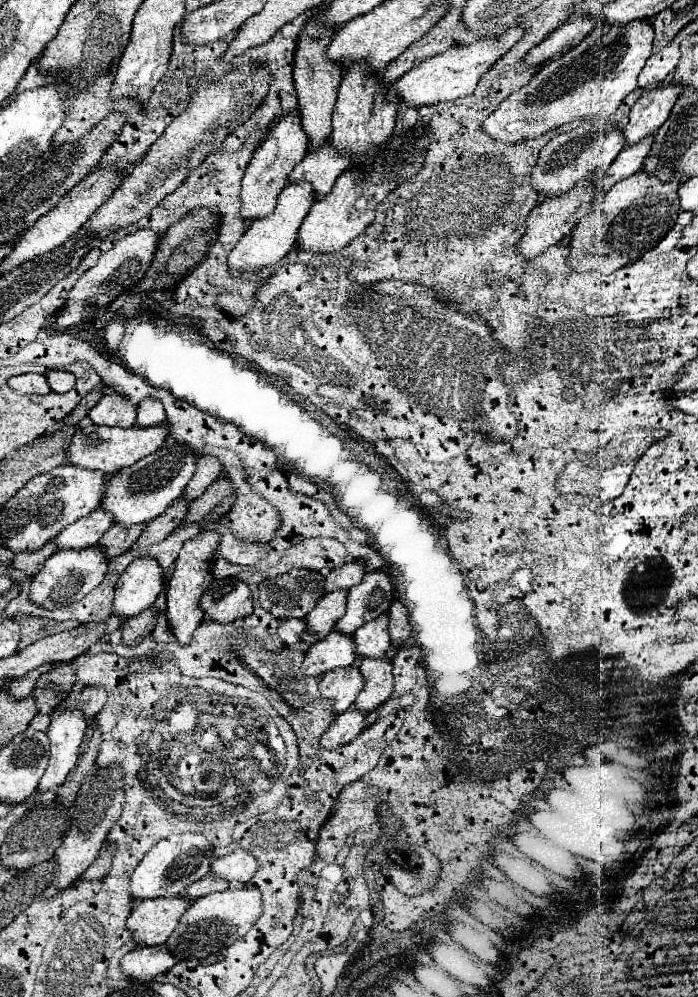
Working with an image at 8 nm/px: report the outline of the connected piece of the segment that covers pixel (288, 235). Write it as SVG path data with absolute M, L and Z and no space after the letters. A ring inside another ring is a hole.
M297 181L287 185L277 199L275 211L263 219L255 219L247 229L247 233L237 243L237 247L229 253L229 267L233 275L239 275L247 267L269 267L279 263L293 249L297 241L297 231L313 203L315 203L315 193L311 189L311 183Z

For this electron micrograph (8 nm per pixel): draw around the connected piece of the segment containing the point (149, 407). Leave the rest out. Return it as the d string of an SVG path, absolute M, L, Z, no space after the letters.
M145 397L139 407L137 407L137 425L147 427L147 425L161 425L165 423L165 409L159 399Z

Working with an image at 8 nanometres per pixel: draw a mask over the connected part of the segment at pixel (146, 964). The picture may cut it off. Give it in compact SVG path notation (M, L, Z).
M141 945L139 949L133 949L121 959L123 973L131 977L133 981L149 981L155 979L159 973L167 973L177 959L161 945L155 947L145 947Z

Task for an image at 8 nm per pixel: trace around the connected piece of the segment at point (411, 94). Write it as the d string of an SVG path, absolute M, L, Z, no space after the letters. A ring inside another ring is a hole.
M519 23L517 27L507 29L501 37L487 37L487 39L477 39L471 45L455 45L447 49L445 53L439 53L431 59L425 59L421 65L413 67L409 73L405 73L399 81L395 81L389 89L389 97L399 97L405 101L409 107L423 107L423 105L435 105L441 101L453 101L457 97L465 97L475 91L475 85L479 83L479 77L495 65L503 53L507 53L525 33L525 25Z

